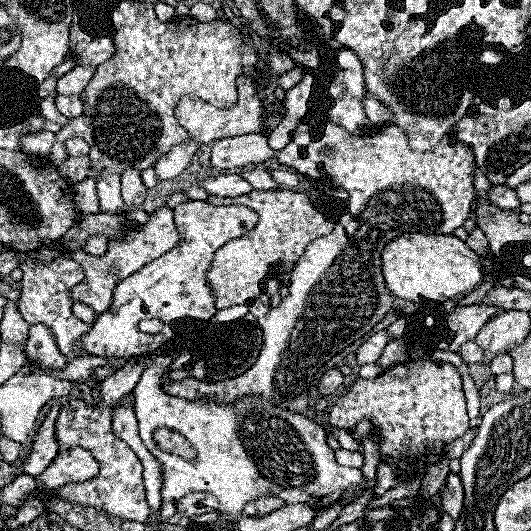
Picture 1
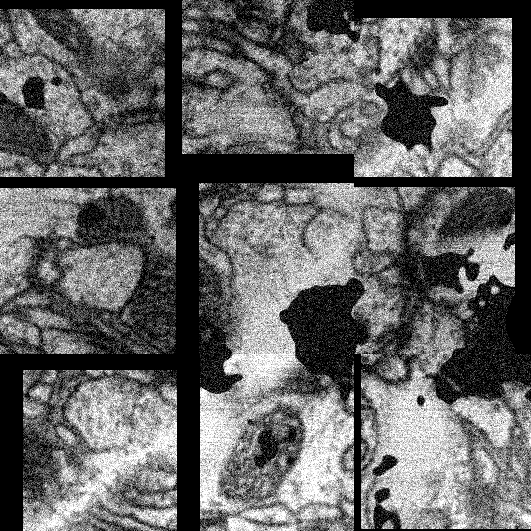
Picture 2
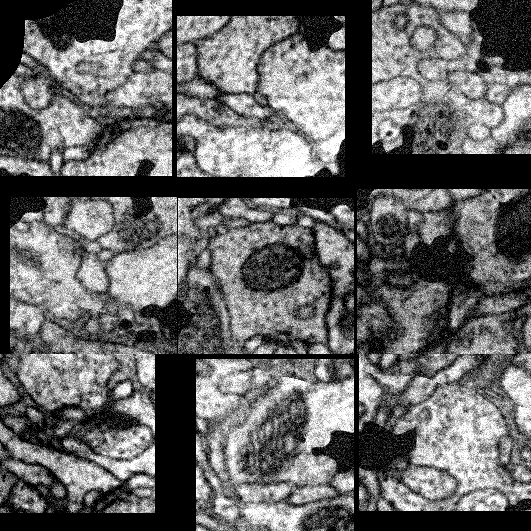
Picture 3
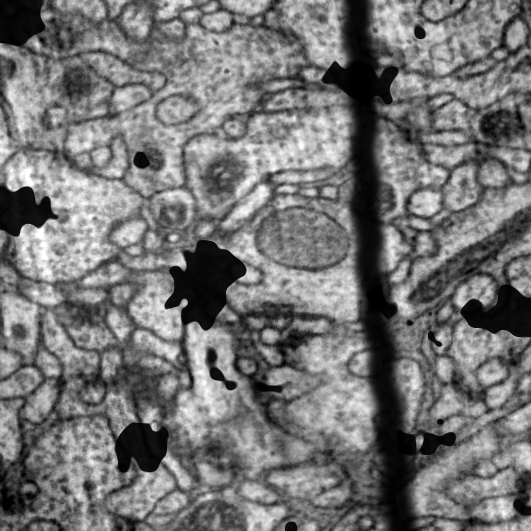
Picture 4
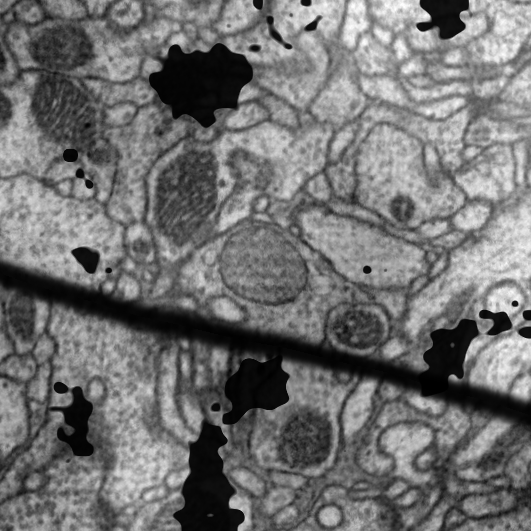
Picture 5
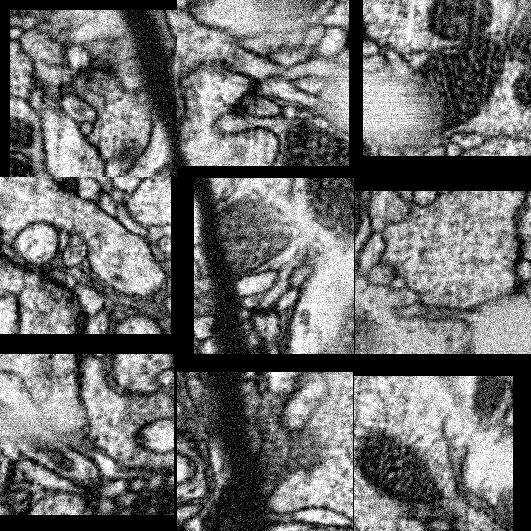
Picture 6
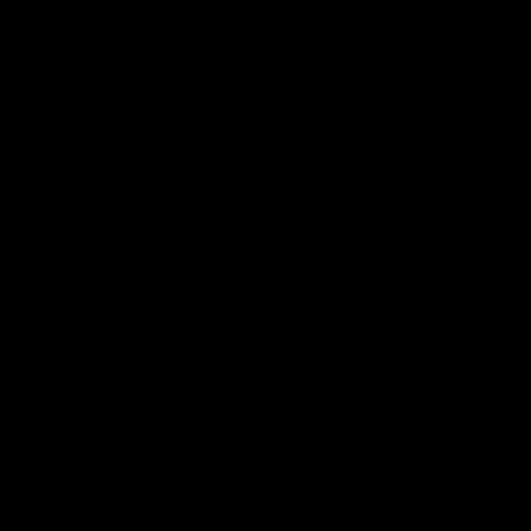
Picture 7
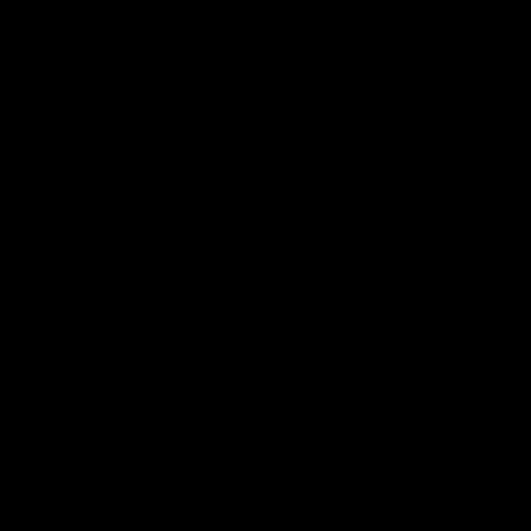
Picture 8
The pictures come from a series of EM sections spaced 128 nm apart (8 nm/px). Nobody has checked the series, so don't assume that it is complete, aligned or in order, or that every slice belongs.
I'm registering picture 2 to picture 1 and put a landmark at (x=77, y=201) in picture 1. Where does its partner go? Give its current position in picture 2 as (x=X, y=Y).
(x=413, y=226)

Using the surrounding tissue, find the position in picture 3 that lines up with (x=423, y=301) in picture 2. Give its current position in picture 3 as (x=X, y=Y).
(x=480, y=293)

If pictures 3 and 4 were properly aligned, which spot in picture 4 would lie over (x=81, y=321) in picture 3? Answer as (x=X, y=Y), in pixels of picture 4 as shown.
(x=406, y=311)

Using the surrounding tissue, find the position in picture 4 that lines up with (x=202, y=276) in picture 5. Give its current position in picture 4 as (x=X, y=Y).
(x=232, y=246)

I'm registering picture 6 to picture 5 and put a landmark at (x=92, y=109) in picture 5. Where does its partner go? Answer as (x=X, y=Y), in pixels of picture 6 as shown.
(x=435, y=77)

